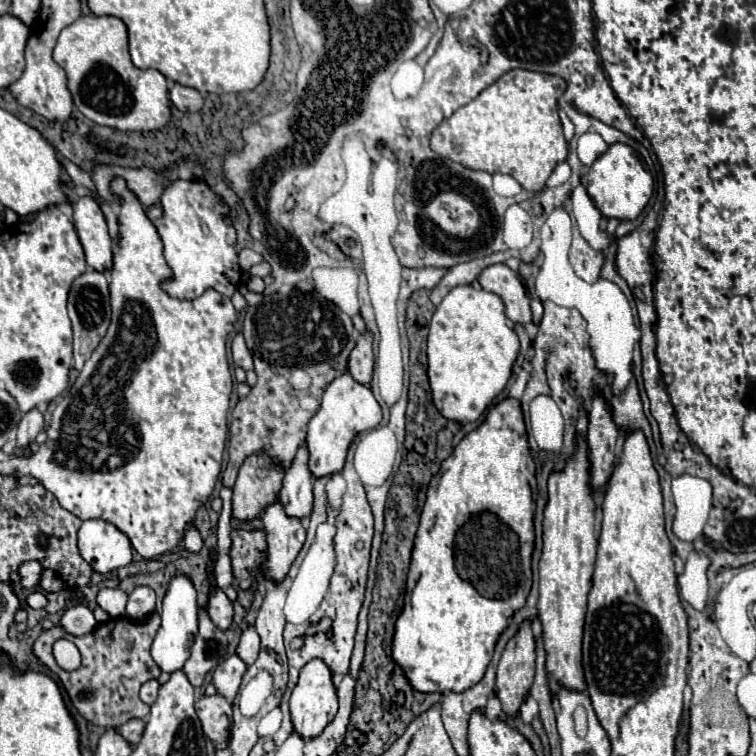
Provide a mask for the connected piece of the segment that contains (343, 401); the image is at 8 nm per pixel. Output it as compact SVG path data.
M343 373L333 379L321 399L321 407L309 423L307 431L307 447L309 447L309 469L315 477L325 477L343 469L347 447L355 439L357 433L369 431L381 423L381 405L367 385L357 383L351 373Z

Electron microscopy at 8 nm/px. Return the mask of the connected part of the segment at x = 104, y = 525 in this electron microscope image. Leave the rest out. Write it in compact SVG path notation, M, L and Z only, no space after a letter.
M87 519L79 529L79 551L99 573L125 567L133 559L133 547L127 535L103 519Z

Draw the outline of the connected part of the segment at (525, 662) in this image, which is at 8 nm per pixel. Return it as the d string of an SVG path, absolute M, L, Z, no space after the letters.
M523 621L515 637L511 637L509 643L505 645L505 651L497 667L497 697L501 699L503 711L509 717L513 717L519 711L521 703L525 701L533 683L533 675L535 675L535 639L531 631L531 621Z

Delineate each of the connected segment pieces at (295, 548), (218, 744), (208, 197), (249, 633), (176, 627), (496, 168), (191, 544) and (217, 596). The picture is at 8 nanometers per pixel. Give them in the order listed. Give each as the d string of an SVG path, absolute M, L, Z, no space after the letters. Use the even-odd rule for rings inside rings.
M281 501L267 505L261 517L267 531L267 543L269 543L265 575L275 583L279 583L285 579L291 563L295 561L297 553L303 547L305 527L301 525L301 519L291 519L283 511Z
M221 695L201 697L195 703L195 711L203 725L203 733L215 749L225 749L229 745L231 731L231 703Z
M175 181L171 183L163 197L163 219L155 221L155 227L163 239L165 261L173 269L173 279L163 283L163 289L177 299L195 299L207 289L217 289L219 293L231 297L237 289L237 279L241 279L237 251L235 251L235 229L223 213L229 211L221 205L213 189L203 181Z
M247 627L239 639L237 645L237 655L243 659L243 663L247 663L247 667L251 663L255 663L257 655L259 655L259 635L253 627Z
M181 573L175 575L169 581L167 593L163 597L163 611L161 611L161 627L155 635L155 641L151 645L151 655L155 659L155 663L161 667L161 671L173 673L177 669L183 667L183 663L189 659L189 651L191 651L191 643L197 635L197 589L193 585L193 581Z
M513 69L503 77L499 77L485 91L481 91L471 103L455 111L449 119L441 121L431 133L431 149L437 155L453 159L469 169L487 171L491 175L491 187L493 187L493 175L505 173L511 175L523 189L539 193L545 187L545 181L549 179L553 169L567 159L567 141L563 137L561 121L557 115L557 99L561 97L563 87L565 81L557 75ZM453 145L457 145L461 151L455 153Z
M191 523L191 527L187 527L183 541L185 541L187 551L199 551L201 549L203 539L201 539L201 535L199 535L199 531L197 531L197 527L193 523Z
M215 589L209 593L209 603L207 603L207 611L211 621L221 629L227 631L229 625L233 623L233 605L231 601L225 597L225 593L221 589Z

